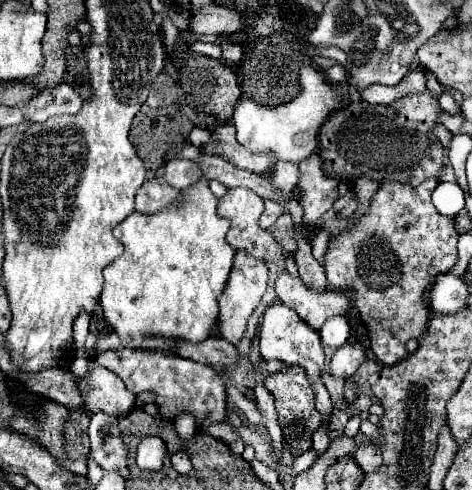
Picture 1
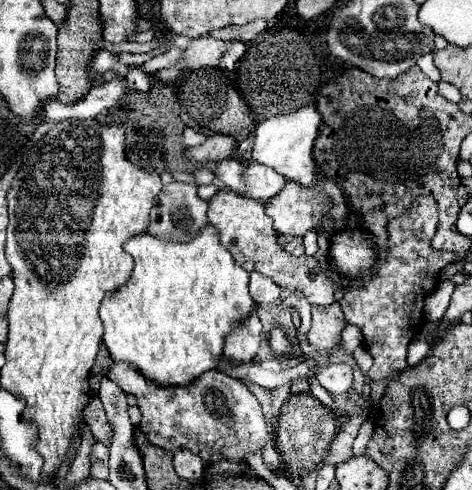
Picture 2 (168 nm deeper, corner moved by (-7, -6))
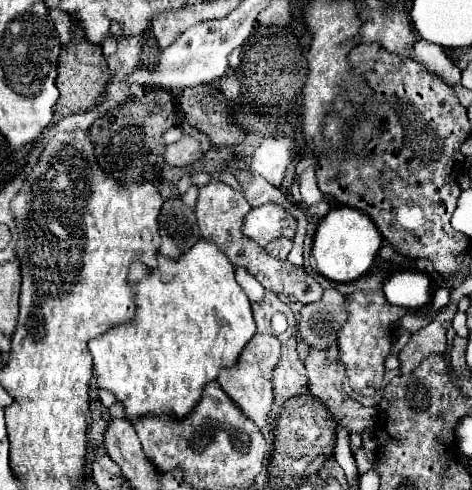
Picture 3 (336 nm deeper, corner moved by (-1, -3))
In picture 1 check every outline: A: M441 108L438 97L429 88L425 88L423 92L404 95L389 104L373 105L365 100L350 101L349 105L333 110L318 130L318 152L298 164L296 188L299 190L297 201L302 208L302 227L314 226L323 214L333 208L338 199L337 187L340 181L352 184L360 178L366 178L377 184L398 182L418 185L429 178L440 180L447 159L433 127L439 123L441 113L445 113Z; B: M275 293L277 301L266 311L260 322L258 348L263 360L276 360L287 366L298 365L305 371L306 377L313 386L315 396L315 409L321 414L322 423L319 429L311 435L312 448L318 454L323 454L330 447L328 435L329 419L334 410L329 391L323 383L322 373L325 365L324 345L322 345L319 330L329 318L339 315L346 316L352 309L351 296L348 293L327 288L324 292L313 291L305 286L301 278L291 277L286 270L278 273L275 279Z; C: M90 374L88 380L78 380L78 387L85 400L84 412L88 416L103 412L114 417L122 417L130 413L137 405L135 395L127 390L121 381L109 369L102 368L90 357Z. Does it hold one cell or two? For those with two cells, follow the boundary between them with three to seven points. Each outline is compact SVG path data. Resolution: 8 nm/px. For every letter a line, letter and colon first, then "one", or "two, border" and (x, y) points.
A: two, border (317, 153), (324, 171), (329, 176), (340, 180)
B: two, border (278, 300), (292, 308), (310, 328), (318, 332)
C: one

